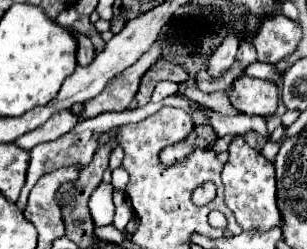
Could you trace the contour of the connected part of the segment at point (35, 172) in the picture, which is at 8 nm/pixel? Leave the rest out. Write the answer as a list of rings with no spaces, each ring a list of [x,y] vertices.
[[[176,94],[170,95],[158,103],[148,102],[148,104],[146,104],[146,106],[142,106],[142,108],[122,110],[122,112],[104,112],[104,114],[100,114],[100,116],[86,118],[86,120],[78,122],[78,124],[68,132],[68,134],[60,136],[58,140],[52,140],[52,142],[46,142],[46,144],[38,144],[38,146],[30,152],[30,154],[32,154],[32,160],[30,160],[30,166],[28,166],[26,184],[24,184],[22,192],[20,192],[20,198],[16,200],[16,206],[18,206],[20,210],[24,210],[24,208],[26,208],[28,194],[30,194],[32,186],[34,186],[34,184],[38,182],[38,178],[42,178],[44,174],[54,172],[54,170],[58,170],[58,168],[62,168],[62,166],[74,166],[74,164],[78,164],[78,166],[86,166],[86,164],[90,164],[90,160],[92,160],[92,156],[94,156],[96,148],[98,148],[96,140],[98,140],[98,136],[100,136],[102,132],[110,130],[112,126],[126,124],[126,122],[140,122],[140,120],[144,120],[146,116],[154,114],[156,110],[159,110],[164,106],[183,108],[183,110],[194,120],[195,125],[207,125],[206,116],[204,116],[204,114],[200,114],[200,112],[194,112],[188,104],[188,99],[186,97],[182,98],[180,96],[176,96]]]

